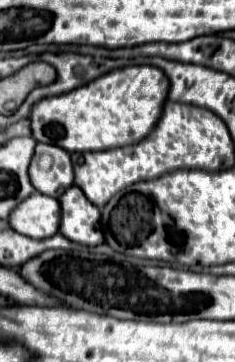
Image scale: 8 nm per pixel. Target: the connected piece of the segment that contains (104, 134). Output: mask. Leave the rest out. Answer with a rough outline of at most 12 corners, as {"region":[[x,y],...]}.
{"region":[[113,69],[39,99],[35,141],[105,151],[145,139],[169,79]]}

